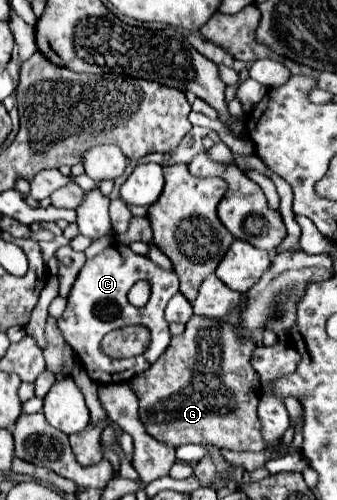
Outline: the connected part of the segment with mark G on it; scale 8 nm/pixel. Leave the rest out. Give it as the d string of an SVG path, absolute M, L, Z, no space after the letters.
M194 315L186 323L186 331L172 337L170 347L148 369L130 379L140 403L140 421L144 421L146 433L168 447L180 447L186 443L212 443L220 449L232 451L262 451L262 435L258 425L258 373L250 359L256 349L256 341L242 337L238 327L224 319L208 319Z

